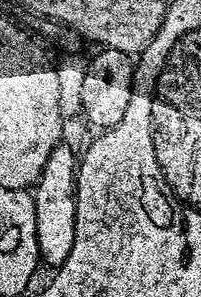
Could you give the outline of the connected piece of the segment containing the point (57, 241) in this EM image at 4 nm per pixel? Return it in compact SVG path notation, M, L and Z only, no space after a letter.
M66 143L56 146L43 167L40 180L34 187L35 231L38 233L38 245L41 260L51 268L60 267L73 249L77 225L76 172L77 156Z

